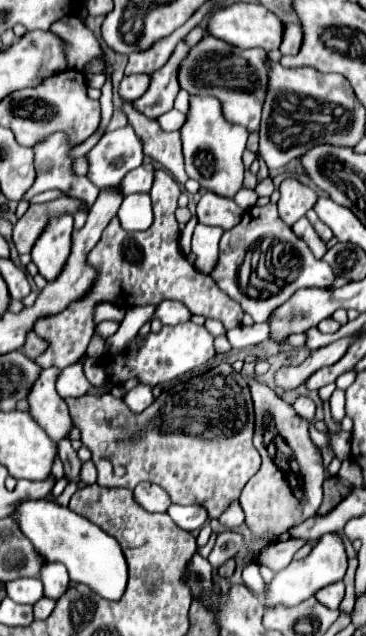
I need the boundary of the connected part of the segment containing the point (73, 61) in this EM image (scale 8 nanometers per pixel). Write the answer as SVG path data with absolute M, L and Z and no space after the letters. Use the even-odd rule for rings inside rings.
M62 16L56 20L50 30L60 36L68 46L68 66L74 70L82 70L84 64L92 58L102 58L102 50L94 34L82 24L78 16Z

